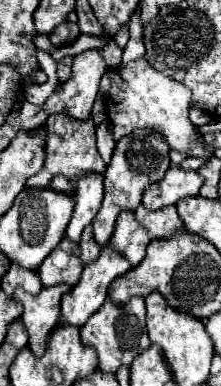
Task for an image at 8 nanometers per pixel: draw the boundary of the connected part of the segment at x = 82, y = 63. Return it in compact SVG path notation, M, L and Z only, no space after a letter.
M89 49L73 57L71 77L45 101L43 109L51 113L67 113L75 119L89 119L97 97L99 81L107 71L101 49Z

